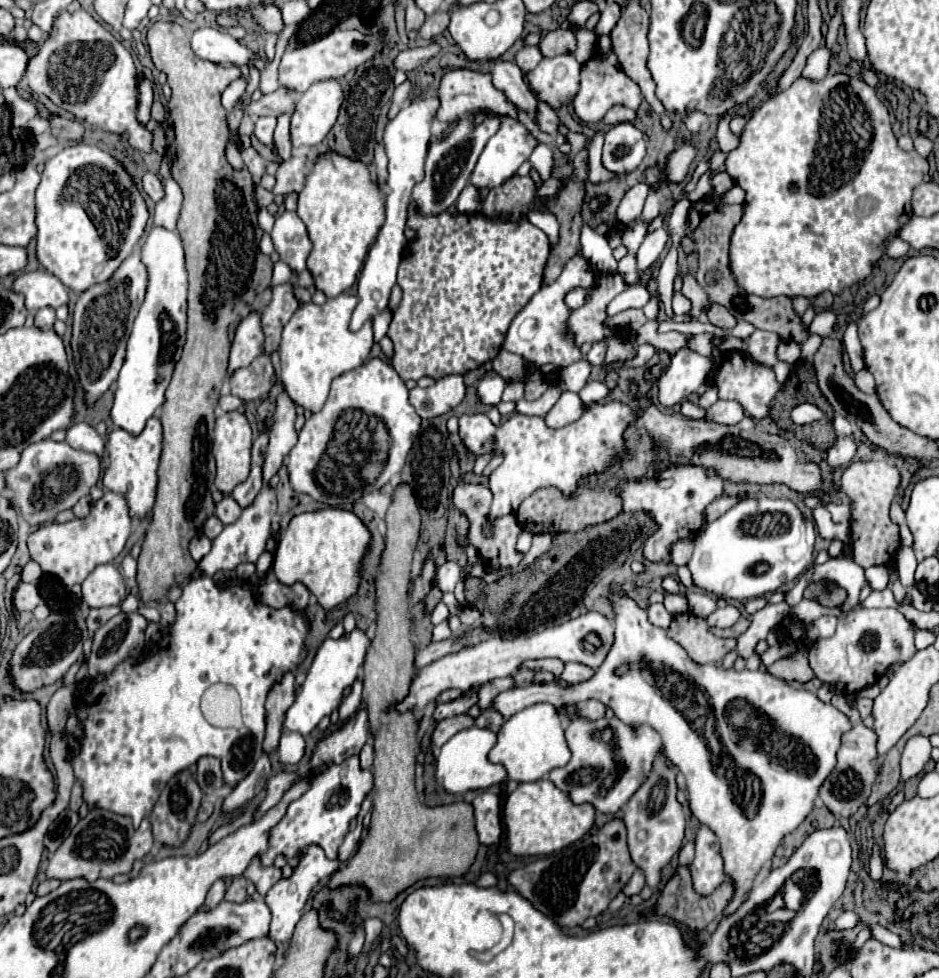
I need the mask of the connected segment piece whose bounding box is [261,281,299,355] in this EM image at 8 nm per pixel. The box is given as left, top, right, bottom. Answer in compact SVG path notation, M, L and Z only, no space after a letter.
M283 283L273 287L273 297L271 303L261 311L261 327L265 333L265 343L263 343L263 353L271 355L271 349L277 351L281 343L281 331L285 323L291 319L291 315L297 311L299 301L293 291L293 283Z

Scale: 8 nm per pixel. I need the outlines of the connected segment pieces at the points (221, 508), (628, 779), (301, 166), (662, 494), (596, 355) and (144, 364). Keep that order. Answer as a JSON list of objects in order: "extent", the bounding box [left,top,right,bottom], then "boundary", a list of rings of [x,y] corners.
[{"extent":[215,495,241,525],"boundary":[[[225,495],[225,497],[217,503],[217,509],[215,509],[215,515],[219,517],[219,521],[221,521],[223,525],[229,525],[229,523],[237,521],[239,513],[241,513],[241,507],[239,507],[239,503],[237,503],[231,495]]]},{"extent":[549,717,661,815],"boundary":[[[575,717],[565,727],[565,739],[573,757],[565,767],[553,769],[549,773],[549,781],[567,793],[573,803],[589,803],[595,811],[611,815],[615,815],[639,789],[651,771],[657,751],[661,749],[661,737],[655,729],[649,725],[631,729],[631,725],[623,725],[619,717],[601,717],[595,721]]]},{"extent":[273,155,305,195],"boundary":[[[293,155],[289,161],[281,161],[275,177],[277,185],[273,187],[273,195],[299,193],[305,183],[305,157]]]},{"extent":[621,465,723,561],"boundary":[[[683,465],[683,467],[669,467],[665,469],[657,479],[655,485],[651,485],[649,479],[643,481],[629,481],[621,485],[623,495],[623,511],[649,511],[655,521],[659,523],[659,531],[651,535],[643,547],[647,561],[661,561],[669,557],[669,545],[677,539],[693,539],[705,525],[703,509],[723,493],[723,483],[719,477],[715,477],[711,471],[705,471],[703,467],[695,465]]]},{"extent":[587,341,607,365],"boundary":[[[597,341],[597,343],[591,347],[587,359],[589,359],[593,365],[601,365],[603,359],[605,359],[605,353],[607,353],[607,341]]]},{"extent":[111,225,187,437],"boundary":[[[155,225],[147,235],[145,247],[141,251],[141,261],[149,271],[147,295],[127,341],[125,361],[119,371],[111,407],[113,427],[125,429],[135,437],[145,429],[147,421],[165,401],[171,373],[183,353],[187,329],[187,271],[179,233]]]}]

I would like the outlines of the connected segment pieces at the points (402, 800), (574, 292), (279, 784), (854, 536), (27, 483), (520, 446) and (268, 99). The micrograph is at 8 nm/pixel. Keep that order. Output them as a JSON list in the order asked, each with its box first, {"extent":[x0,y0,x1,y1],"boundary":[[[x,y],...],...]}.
[{"extent":[329,483,479,901],"boundary":[[[407,483],[395,487],[385,521],[385,549],[381,553],[379,573],[375,577],[377,631],[367,649],[363,665],[363,701],[369,711],[369,727],[375,737],[375,807],[369,835],[361,841],[357,853],[329,879],[331,887],[363,883],[369,887],[375,901],[391,901],[405,887],[425,877],[459,877],[471,867],[479,849],[473,807],[469,803],[453,803],[443,807],[425,807],[423,803],[417,803],[415,733],[419,723],[415,721],[413,713],[399,715],[391,709],[395,701],[401,701],[407,695],[411,677],[415,673],[415,647],[409,619],[409,581],[421,517],[413,491]]]},{"extent":[565,289,591,311],"boundary":[[[571,289],[571,293],[567,293],[565,297],[565,305],[575,311],[579,309],[579,305],[587,303],[587,297],[591,297],[591,289]]]},{"extent":[255,773,289,819],"boundary":[[[275,773],[275,775],[267,781],[267,797],[263,799],[259,811],[255,813],[255,819],[261,817],[269,807],[273,807],[273,805],[279,801],[279,797],[283,795],[283,791],[285,791],[287,787],[289,787],[289,773]]]},{"extent":[841,461,901,567],"boundary":[[[859,461],[849,465],[843,471],[841,489],[851,505],[851,547],[853,547],[853,559],[861,567],[881,565],[881,553],[895,555],[901,537],[899,537],[899,525],[891,521],[889,507],[897,497],[901,483],[901,475],[895,467],[883,463],[883,461]]]},{"extent":[7,439,101,525],"boundary":[[[43,439],[39,443],[33,443],[29,445],[25,451],[23,451],[23,457],[21,461],[7,471],[7,485],[13,489],[15,497],[11,499],[13,505],[19,505],[21,507],[21,515],[25,517],[25,521],[29,525],[41,525],[45,521],[51,521],[59,511],[63,509],[71,509],[81,497],[89,495],[89,489],[93,485],[97,485],[99,481],[99,475],[101,475],[101,461],[95,453],[87,453],[87,451],[79,451],[79,449],[73,449],[69,447],[65,441],[63,443],[57,443],[53,439]]]},{"extent":[459,403,633,525],"boundary":[[[605,403],[591,405],[583,417],[567,427],[551,429],[545,425],[541,417],[513,415],[495,427],[487,415],[461,415],[459,417],[459,433],[463,443],[475,453],[481,455],[489,449],[495,453],[503,453],[503,463],[491,473],[489,487],[493,491],[493,505],[489,511],[491,525],[495,519],[505,517],[509,513],[517,513],[519,505],[525,497],[529,497],[539,487],[557,487],[563,493],[571,493],[577,487],[577,481],[591,471],[605,471],[607,465],[613,463],[615,451],[623,447],[623,431],[633,421],[633,411],[623,403]]]},{"extent":[245,87,297,117],"boundary":[[[279,87],[277,91],[263,95],[259,101],[253,101],[245,113],[251,117],[259,117],[259,115],[283,115],[283,113],[293,113],[295,111],[295,101],[297,101],[297,93],[293,89],[283,89]]]}]

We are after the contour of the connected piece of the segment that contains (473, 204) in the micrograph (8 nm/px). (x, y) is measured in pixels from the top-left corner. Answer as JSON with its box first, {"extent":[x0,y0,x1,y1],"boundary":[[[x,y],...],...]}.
{"extent":[455,183,483,213],"boundary":[[[469,183],[469,185],[461,191],[461,195],[459,195],[455,207],[457,207],[459,213],[475,213],[475,211],[479,211],[479,209],[483,207],[481,191],[477,191],[475,185]]]}

